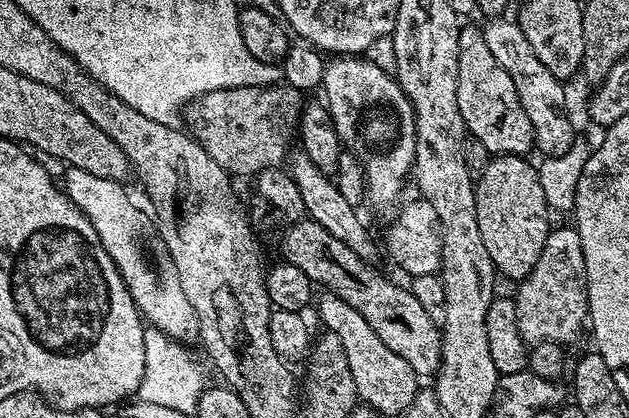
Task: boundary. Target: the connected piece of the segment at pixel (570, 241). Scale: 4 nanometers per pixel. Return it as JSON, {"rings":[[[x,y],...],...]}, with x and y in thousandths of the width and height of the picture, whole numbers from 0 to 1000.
{"rings":[[[901,536],[901,541],[893,541],[889,545],[876,548],[871,574],[865,574],[865,593],[859,603],[859,622],[852,622],[852,641],[846,641],[843,658],[835,665],[830,675],[822,677],[820,711],[817,713],[817,725],[820,727],[820,746],[824,749],[824,773],[827,775],[827,794],[830,797],[830,809],[836,816],[838,830],[847,833],[865,823],[866,818],[892,818],[895,823],[908,823],[919,809],[919,797],[924,794],[925,780],[933,778],[935,770],[935,744],[938,737],[938,720],[935,718],[935,699],[928,691],[932,682],[932,634],[928,632],[928,584],[922,584],[922,565],[919,562],[917,548],[911,538]]]}

